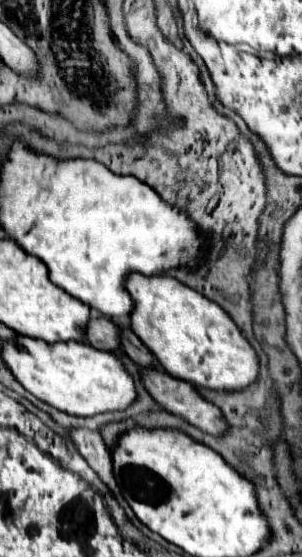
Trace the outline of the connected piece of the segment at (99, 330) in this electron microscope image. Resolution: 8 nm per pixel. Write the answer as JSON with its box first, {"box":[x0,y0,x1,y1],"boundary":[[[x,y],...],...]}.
{"box":[85,316,119,352],"boundary":[[[105,316],[101,318],[91,318],[89,326],[85,328],[85,342],[89,342],[97,350],[107,350],[113,352],[119,348],[119,326],[107,320]]]}

